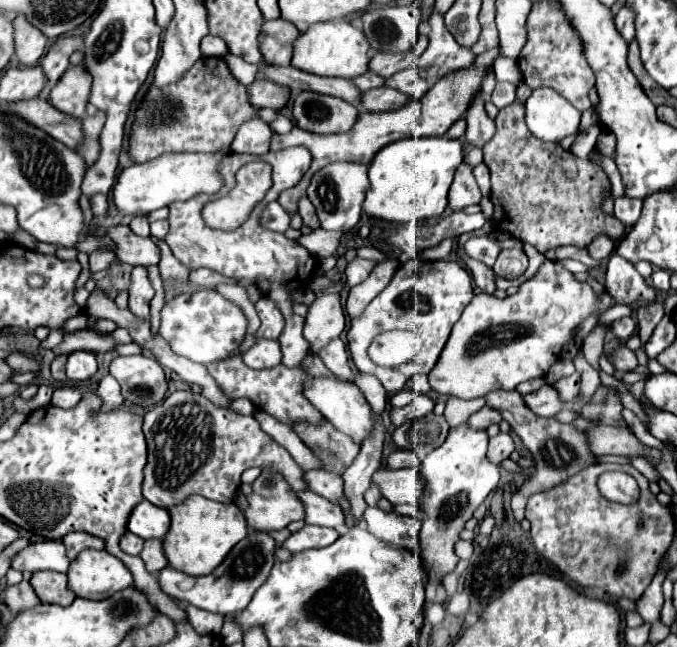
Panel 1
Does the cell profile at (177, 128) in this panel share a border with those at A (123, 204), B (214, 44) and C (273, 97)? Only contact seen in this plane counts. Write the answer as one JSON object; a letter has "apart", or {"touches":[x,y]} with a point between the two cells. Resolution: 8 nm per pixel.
{"A":{"touches":[177,152]},"B":{"touches":[213,56]},"C":{"touches":[248,99]}}

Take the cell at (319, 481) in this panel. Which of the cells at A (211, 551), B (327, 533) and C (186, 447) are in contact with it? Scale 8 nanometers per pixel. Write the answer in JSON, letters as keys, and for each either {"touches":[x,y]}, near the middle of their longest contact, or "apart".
{"A":"apart","B":"apart","C":{"touches":[303,479]}}

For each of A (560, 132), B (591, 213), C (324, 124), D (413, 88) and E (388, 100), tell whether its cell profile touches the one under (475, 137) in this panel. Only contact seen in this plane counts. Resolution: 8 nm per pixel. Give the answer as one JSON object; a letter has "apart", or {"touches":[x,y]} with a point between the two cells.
{"A":"apart","B":{"touches":[493,136]},"C":"apart","D":"apart","E":"apart"}

